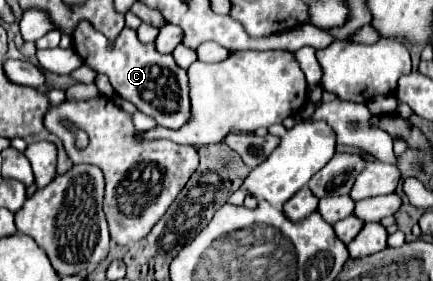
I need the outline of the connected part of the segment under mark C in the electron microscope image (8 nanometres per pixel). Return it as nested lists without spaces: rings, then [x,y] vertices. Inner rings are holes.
[[[83,22],[73,32],[73,50],[83,58],[87,66],[105,74],[123,100],[133,102],[139,112],[151,116],[159,126],[181,128],[189,120],[187,72],[177,66],[171,54],[159,54],[155,44],[141,44],[135,30],[123,28],[117,40],[109,44],[101,32]]]

